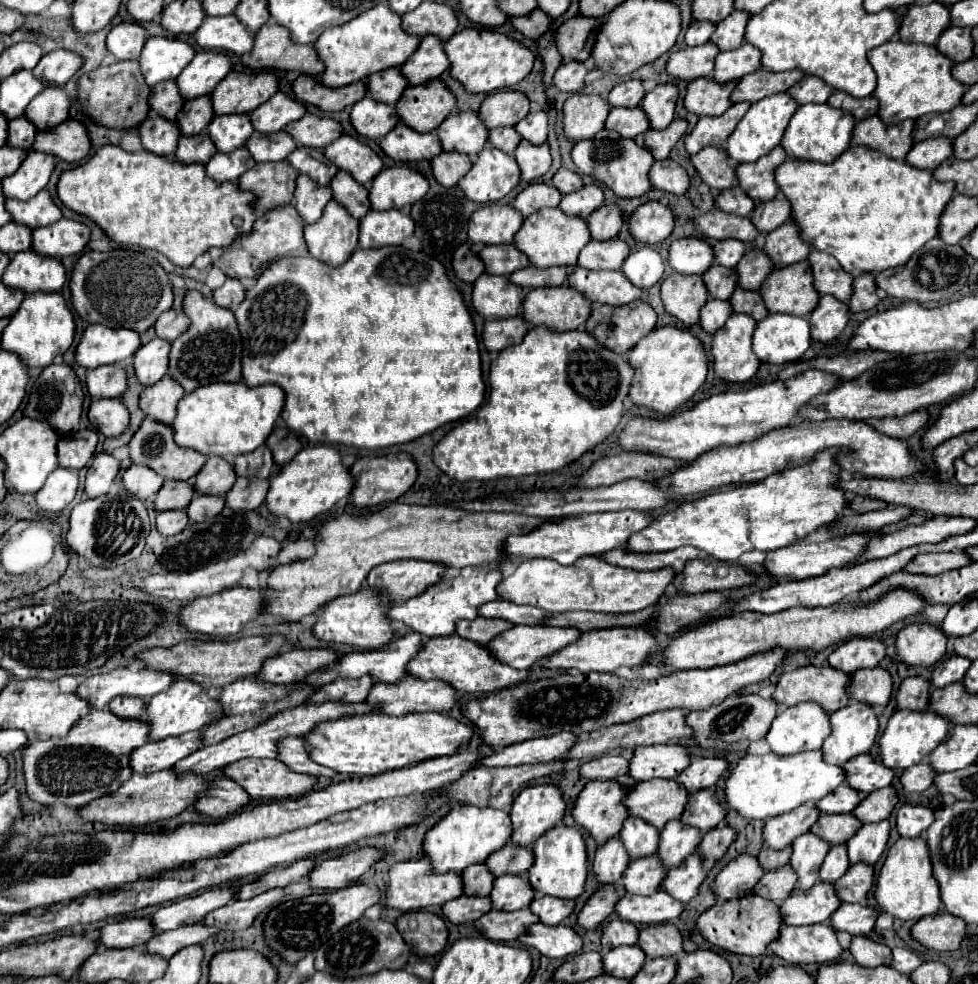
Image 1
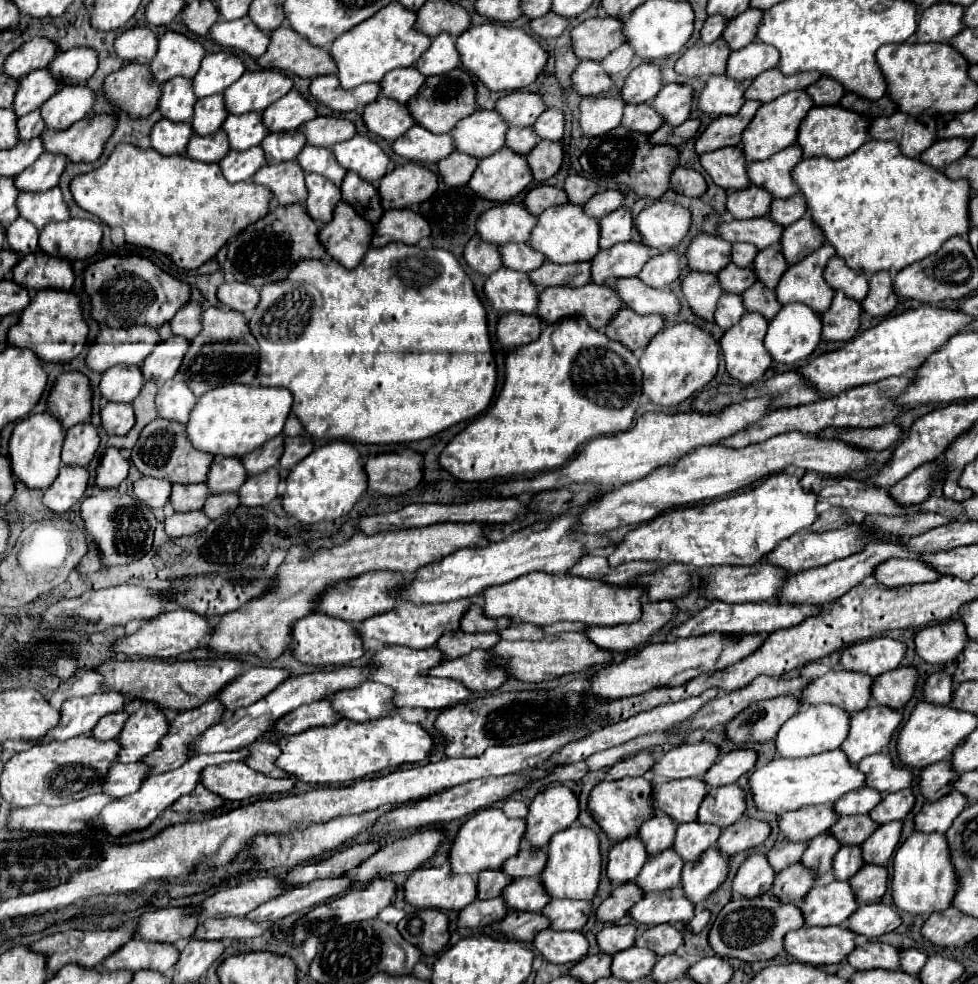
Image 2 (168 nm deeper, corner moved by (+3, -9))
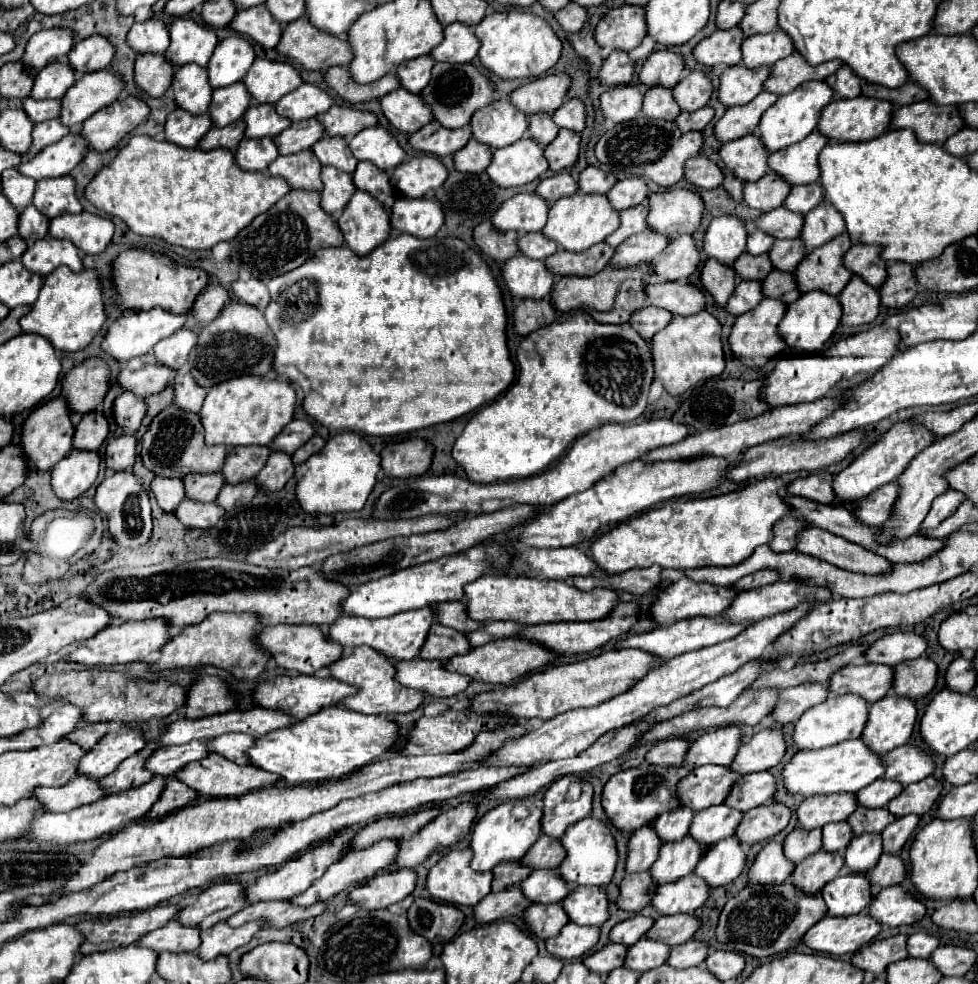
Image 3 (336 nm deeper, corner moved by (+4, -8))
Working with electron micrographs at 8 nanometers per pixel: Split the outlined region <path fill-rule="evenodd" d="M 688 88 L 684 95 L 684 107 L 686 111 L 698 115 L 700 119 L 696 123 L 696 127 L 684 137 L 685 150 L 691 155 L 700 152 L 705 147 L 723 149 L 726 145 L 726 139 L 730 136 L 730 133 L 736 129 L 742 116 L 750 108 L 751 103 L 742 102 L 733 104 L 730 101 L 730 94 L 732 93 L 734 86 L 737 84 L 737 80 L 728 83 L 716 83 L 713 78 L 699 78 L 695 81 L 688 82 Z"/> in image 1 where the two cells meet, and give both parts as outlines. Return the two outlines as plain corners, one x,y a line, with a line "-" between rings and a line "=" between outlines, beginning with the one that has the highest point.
699,78
688,82
684,95
686,111
698,116
717,117
732,106
730,94
737,80
728,83
716,83
713,78
=
735,103
725,113
717,117
699,116
696,127
684,137
685,150
691,155
705,147
723,149
726,139
736,129
742,116
750,108
751,103

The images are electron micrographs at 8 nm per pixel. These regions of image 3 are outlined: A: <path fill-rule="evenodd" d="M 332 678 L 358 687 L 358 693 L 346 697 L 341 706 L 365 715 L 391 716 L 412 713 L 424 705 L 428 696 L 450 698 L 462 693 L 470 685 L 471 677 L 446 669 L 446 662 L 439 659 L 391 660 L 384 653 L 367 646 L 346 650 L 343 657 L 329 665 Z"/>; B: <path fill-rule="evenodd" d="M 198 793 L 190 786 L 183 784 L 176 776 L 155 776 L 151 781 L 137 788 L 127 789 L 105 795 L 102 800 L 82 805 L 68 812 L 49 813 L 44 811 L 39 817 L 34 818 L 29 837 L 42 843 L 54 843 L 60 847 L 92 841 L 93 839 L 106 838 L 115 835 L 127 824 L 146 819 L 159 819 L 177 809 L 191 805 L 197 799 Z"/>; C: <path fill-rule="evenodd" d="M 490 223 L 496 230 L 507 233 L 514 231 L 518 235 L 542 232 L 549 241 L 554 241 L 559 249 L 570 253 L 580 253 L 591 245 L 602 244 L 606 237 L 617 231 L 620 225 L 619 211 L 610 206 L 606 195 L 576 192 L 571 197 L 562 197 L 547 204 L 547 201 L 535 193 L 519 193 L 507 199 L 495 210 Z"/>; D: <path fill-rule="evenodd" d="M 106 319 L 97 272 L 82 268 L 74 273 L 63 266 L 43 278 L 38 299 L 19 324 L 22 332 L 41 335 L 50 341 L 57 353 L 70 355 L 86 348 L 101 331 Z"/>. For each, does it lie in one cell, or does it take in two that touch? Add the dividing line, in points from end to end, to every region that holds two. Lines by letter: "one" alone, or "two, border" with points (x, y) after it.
A: two, border (397, 661), (394, 665), (394, 677), (404, 687), (418, 688), (428, 695)
B: two, border (169, 776), (158, 799), (149, 809), (148, 818)
C: two, border (549, 204), (546, 215), (547, 219), (541, 231)
D: one

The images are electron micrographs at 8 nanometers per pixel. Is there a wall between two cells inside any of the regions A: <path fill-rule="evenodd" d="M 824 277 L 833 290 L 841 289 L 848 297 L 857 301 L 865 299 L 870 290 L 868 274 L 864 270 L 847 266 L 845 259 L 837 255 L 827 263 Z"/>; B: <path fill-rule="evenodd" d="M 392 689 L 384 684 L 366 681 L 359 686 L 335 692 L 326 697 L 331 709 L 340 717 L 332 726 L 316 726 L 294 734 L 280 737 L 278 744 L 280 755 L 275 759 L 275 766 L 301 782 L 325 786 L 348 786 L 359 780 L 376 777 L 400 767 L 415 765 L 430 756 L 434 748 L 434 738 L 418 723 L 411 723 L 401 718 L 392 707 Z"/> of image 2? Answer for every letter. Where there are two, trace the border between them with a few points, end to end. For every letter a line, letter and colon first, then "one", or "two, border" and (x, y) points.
A: one
B: two, border (393, 711), (388, 715), (366, 721), (356, 721), (346, 717), (340, 718)

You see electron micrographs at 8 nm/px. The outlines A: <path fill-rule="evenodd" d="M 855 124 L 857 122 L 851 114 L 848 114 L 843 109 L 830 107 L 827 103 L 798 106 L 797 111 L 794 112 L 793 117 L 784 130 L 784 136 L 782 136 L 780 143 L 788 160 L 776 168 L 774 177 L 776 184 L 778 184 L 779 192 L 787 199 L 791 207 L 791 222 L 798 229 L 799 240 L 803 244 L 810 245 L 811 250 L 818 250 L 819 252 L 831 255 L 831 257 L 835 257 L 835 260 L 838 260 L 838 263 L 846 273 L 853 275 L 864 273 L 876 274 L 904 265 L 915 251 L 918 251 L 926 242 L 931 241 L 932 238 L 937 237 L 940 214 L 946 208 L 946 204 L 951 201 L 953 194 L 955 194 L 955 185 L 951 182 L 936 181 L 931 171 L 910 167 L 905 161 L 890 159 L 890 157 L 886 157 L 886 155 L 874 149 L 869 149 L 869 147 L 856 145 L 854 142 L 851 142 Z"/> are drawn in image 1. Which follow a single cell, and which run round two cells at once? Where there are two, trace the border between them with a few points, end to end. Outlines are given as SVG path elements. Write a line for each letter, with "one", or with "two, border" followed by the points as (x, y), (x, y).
A: two, border (851, 142), (830, 162), (788, 159)

